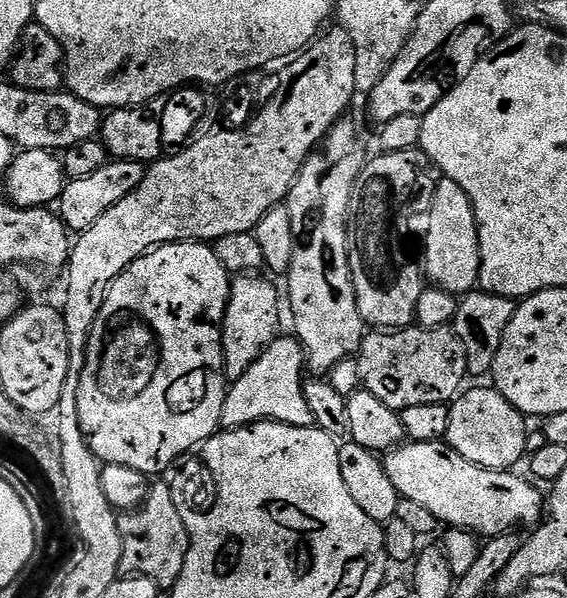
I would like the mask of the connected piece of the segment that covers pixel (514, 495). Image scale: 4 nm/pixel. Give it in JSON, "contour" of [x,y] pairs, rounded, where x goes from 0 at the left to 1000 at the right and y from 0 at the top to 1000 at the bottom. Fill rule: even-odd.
{"contour":[[[716,737],[700,751],[684,754],[675,771],[683,796],[690,796],[690,809],[697,809],[700,824],[718,836],[732,836],[744,849],[755,849],[769,863],[772,875],[787,881],[824,886],[831,893],[866,901],[915,883],[908,880],[940,883],[956,871],[958,826],[945,819],[949,814],[931,798],[917,799],[905,786],[868,786],[845,776],[831,776],[831,769],[810,763],[810,756],[802,756],[797,746],[783,737]]]}

